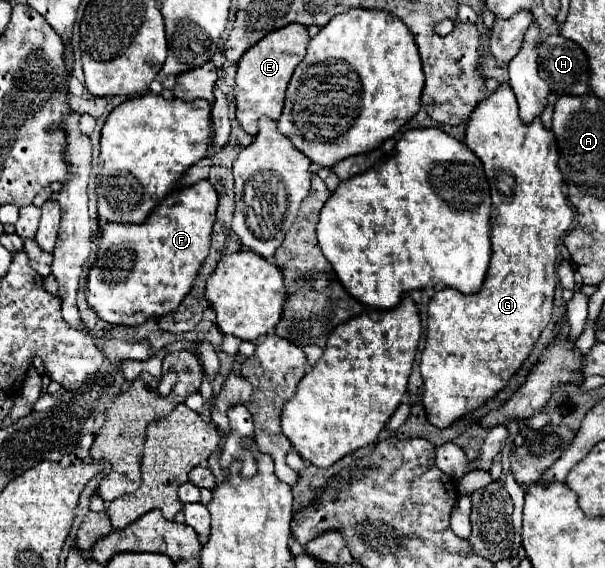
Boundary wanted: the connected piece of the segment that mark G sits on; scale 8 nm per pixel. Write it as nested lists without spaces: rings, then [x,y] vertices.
[[[502,82],[494,94],[476,106],[466,126],[466,146],[482,160],[492,194],[492,260],[480,292],[464,296],[456,288],[438,290],[428,302],[428,336],[422,350],[424,408],[428,420],[446,428],[464,414],[476,410],[486,398],[492,398],[506,386],[510,376],[528,358],[534,342],[552,320],[556,288],[556,244],[570,230],[574,212],[562,192],[562,174],[558,168],[558,146],[552,130],[544,128],[542,118],[530,124],[520,122],[516,96],[510,82]]]

